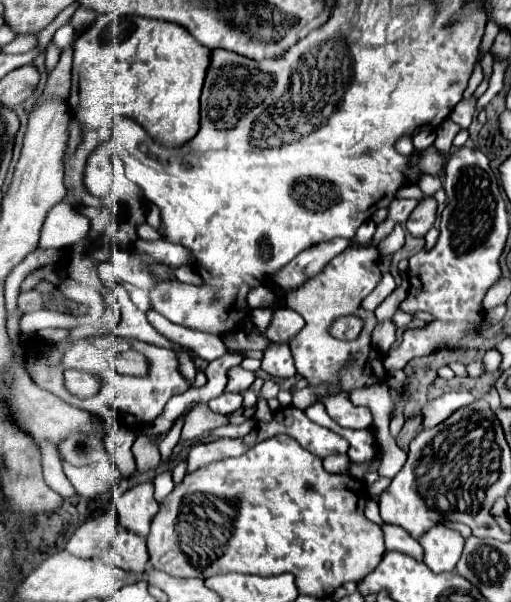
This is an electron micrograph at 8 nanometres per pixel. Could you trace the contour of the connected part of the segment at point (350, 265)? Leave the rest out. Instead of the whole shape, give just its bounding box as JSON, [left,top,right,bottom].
[284,247,386,429]

